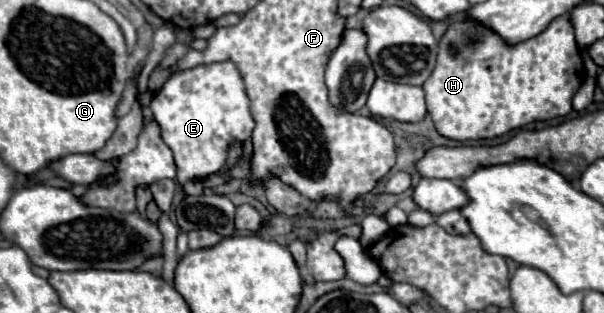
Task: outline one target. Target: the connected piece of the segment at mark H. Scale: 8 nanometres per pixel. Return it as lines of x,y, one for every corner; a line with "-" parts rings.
570,17
554,19
546,31
510,45
476,19
448,25
438,41
438,61
426,79
426,107
436,131
454,141
502,137
534,121
566,117
572,97
584,83
584,59
574,39

